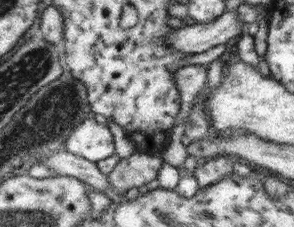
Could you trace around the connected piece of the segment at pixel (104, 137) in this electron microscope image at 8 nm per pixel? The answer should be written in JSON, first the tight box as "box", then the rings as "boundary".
{"box":[66,118,116,162],"boundary":[[[90,118],[72,132],[66,149],[86,160],[100,162],[116,154],[115,136],[107,124],[100,124]]]}

